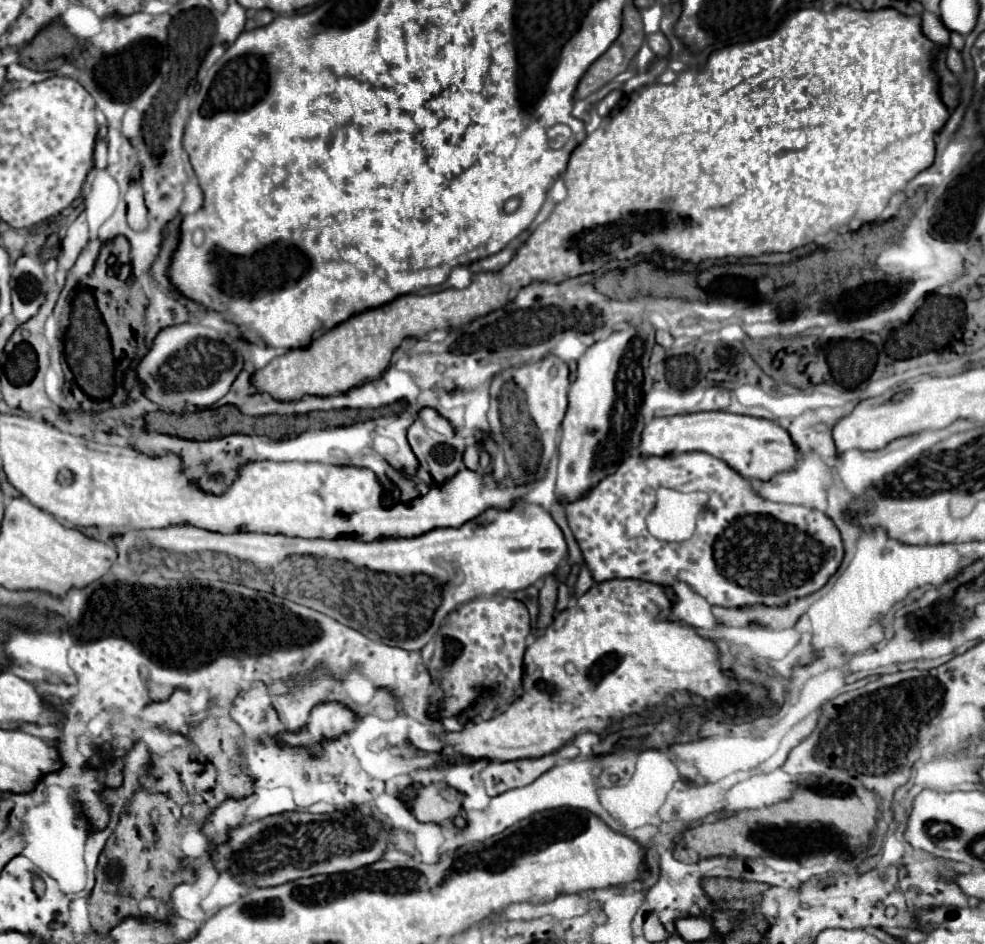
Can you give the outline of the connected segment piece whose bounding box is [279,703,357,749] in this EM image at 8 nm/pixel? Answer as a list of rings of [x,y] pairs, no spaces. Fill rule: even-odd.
[[[323,703],[311,711],[309,725],[297,733],[281,733],[281,741],[289,745],[301,745],[307,749],[315,749],[323,739],[335,739],[345,731],[353,731],[357,727],[353,711],[349,711],[341,703]]]

